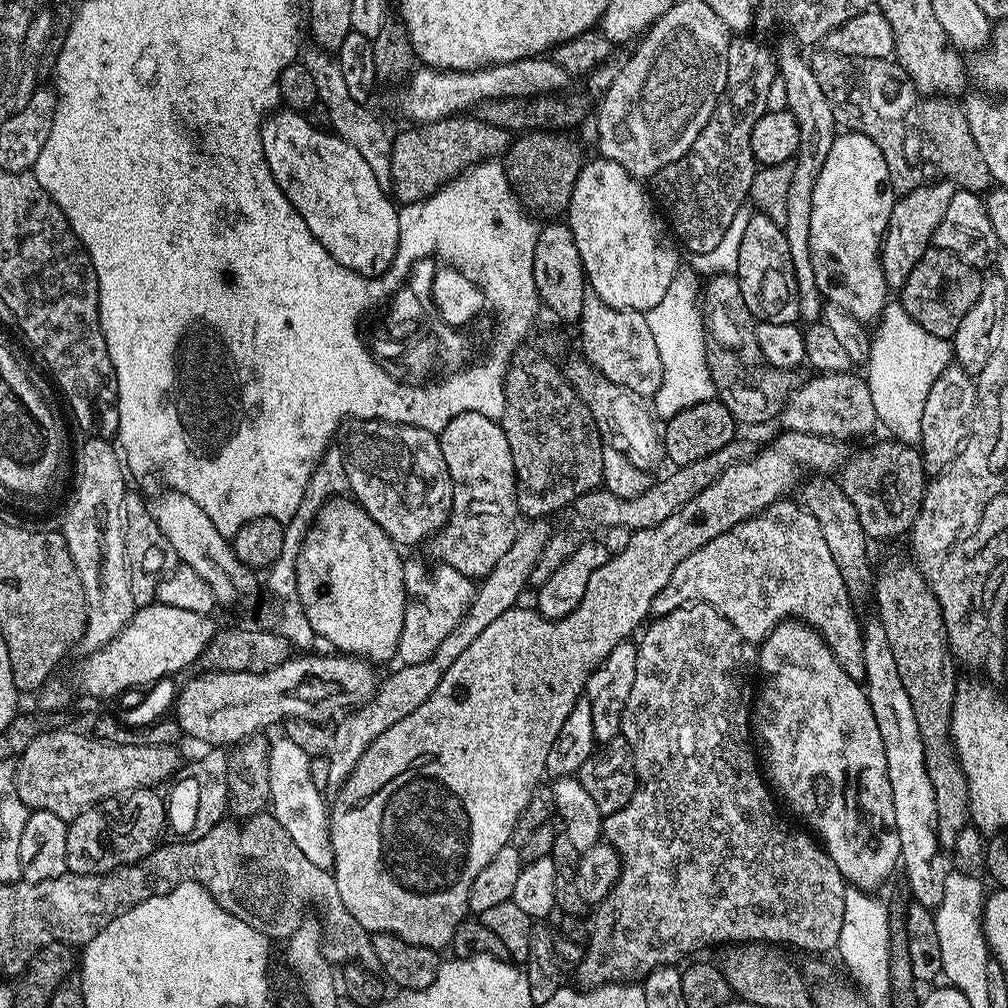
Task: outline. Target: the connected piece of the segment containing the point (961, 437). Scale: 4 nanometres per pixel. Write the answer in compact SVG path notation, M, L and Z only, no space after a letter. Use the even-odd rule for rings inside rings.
M953 362L946 371L938 374L938 382L930 388L926 396L926 406L922 410L922 434L919 449L924 457L924 471L939 474L951 464L972 430L972 420L976 417L976 382L967 376L960 365Z

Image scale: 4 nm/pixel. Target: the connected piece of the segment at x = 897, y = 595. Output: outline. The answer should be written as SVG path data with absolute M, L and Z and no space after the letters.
M888 560L881 568L879 565L874 579L874 608L880 611L878 619L886 630L886 638L890 638L890 650L894 650L894 662L898 662L898 675L902 678L902 686L906 686L906 694L910 694L914 722L918 722L918 734L922 734L926 774L930 774L934 806L938 810L936 833L941 845L951 846L970 819L968 783L952 746L952 707L958 675L952 665L954 660L950 655L942 603L932 592L925 573L916 566L908 568L904 560Z

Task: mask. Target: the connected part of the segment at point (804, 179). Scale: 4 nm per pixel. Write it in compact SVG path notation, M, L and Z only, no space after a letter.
M795 43L792 44L782 45L780 52L778 48L778 76L785 80L787 111L792 112L798 122L800 139L792 164L793 176L790 178L789 190L786 192L788 217L782 225L786 246L790 246L790 258L794 258L794 278L796 278L814 276L814 262L810 262L812 191L818 182L818 174L822 174L826 154L830 154L830 146L837 138L838 125L830 110L830 102L826 102L826 94L822 94L822 86L818 86L818 78L814 78L811 63L805 57L803 60L799 52L801 49Z

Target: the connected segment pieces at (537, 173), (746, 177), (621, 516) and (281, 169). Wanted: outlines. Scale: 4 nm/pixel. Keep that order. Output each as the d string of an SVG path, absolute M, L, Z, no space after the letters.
M529 131L517 135L506 153L506 171L508 181L512 183L512 191L533 217L560 218L567 213L574 186L578 182L582 159L579 146L564 136L567 135L555 131Z
M736 92L732 100L721 97L703 137L695 140L687 156L664 166L652 178L655 197L664 211L671 233L687 253L715 249L726 233L726 226L740 198L751 195L758 165L753 157L750 136L754 124L765 112L760 108L760 92L756 92L756 96L752 96L752 92L748 92L748 96L744 96L744 92Z
M737 438L726 442L726 446L722 446L722 450L714 450L714 454L706 454L706 458L698 458L698 462L673 467L671 469L673 472L665 480L657 479L652 487L647 488L638 498L623 500L607 490L597 490L579 496L575 507L577 509L592 508L593 522L601 524L600 528L604 530L614 526L624 526L631 530L658 526L658 522L666 522L666 518L670 518L670 514L682 510L682 506L686 506L686 502L690 502L690 498L698 498L698 494L702 494L702 490L714 486L714 482L718 478L722 478L722 474L726 474L726 470L730 470L730 466L738 466L740 462L754 458L757 453L758 444L752 440Z
M277 111L271 118L265 119L261 132L266 162L288 201L306 222L310 234L326 246L339 264L352 272L366 277L383 275L396 257L402 216L393 197L384 193L387 192L385 185L380 184L378 178L374 178L374 170L366 166L366 158L362 158L362 154L358 154L358 150L354 150L354 146L346 143L341 136L309 124L307 115L299 112Z

